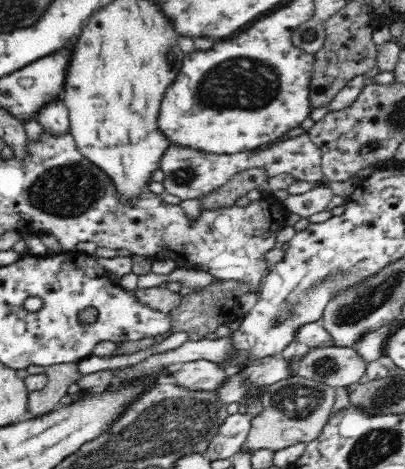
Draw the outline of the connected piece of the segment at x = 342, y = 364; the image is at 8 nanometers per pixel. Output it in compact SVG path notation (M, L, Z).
M317 347L297 362L296 374L333 388L346 388L359 383L368 362L355 348Z

